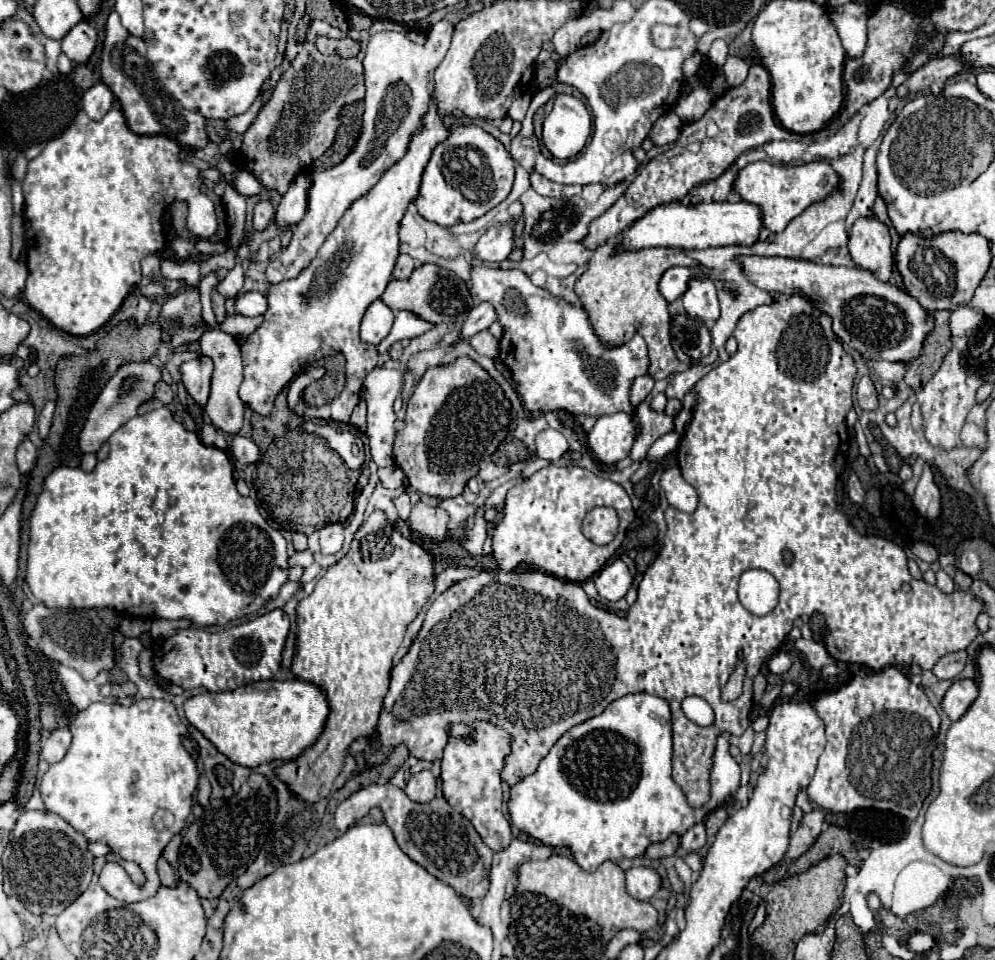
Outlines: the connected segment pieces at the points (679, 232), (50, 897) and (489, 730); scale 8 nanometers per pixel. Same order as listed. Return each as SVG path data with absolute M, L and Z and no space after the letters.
M671 202L653 208L647 216L637 220L625 230L619 248L639 250L651 246L669 246L681 250L705 250L719 246L753 246L763 230L761 208L749 202L701 202L695 206L683 206Z
M25 810L25 812L21 812L21 816L19 816L17 822L15 822L11 840L9 840L9 844L7 844L7 848L5 848L3 856L1 856L1 862L3 862L3 876L5 876L5 880L3 880L3 890L5 890L5 894L11 896L11 898L17 898L19 902L23 902L25 908L27 908L29 912L33 912L33 914L61 914L73 900L77 900L77 896L81 896L81 892L85 892L85 888L89 886L91 876L93 876L93 854L87 850L87 838L81 836L81 832L79 832L79 836L77 836L77 830L71 828L61 816L51 814L51 812L39 812L39 810Z
M475 720L471 724L449 724L449 742L441 758L441 790L451 808L463 814L479 832L483 842L493 850L505 850L511 842L511 828L501 812L501 770L507 754L511 754L513 738L507 730Z

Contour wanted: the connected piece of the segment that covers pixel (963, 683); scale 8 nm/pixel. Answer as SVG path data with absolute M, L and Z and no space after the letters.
M959 680L953 682L953 686L947 690L941 706L943 712L953 720L961 720L961 716L971 708L971 704L977 700L979 696L979 688L975 684L975 680Z

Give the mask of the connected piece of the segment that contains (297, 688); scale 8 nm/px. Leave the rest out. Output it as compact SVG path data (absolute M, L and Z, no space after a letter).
M263 680L247 682L227 692L205 692L185 700L183 710L189 724L221 754L247 768L257 768L271 760L297 758L317 740L329 714L325 694L303 680Z

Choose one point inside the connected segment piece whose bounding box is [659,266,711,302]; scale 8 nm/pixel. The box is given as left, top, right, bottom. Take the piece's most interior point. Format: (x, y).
(675, 281)

